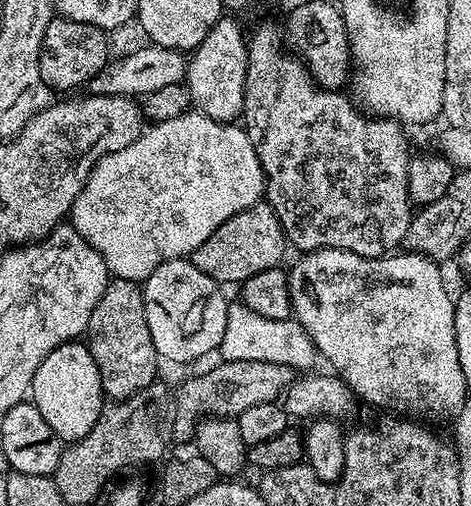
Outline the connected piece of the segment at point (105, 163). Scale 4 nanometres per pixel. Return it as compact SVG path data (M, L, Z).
M186 112L179 116L173 116L172 119L165 119L163 122L156 121L154 124L148 125L139 138L133 140L128 147L113 152L111 155L104 155L91 170L80 194L73 200L69 213L69 224L90 246L97 248L97 252L101 252L107 265L108 275L139 284L146 280L161 264L174 258L187 258L194 250L201 248L201 243L209 236L213 236L213 232L217 232L217 228L221 228L221 224L225 224L225 220L229 220L229 216L237 216L237 212L250 210L256 202L264 197L264 194L265 183L261 160L257 160L257 152L253 152L253 144L242 125L218 122L198 112Z

